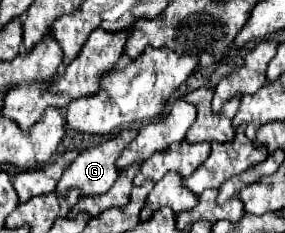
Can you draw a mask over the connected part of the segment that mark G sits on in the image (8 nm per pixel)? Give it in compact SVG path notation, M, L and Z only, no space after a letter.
M111 139L83 151L59 179L57 193L61 197L67 197L73 187L81 189L81 195L105 193L119 175L115 167L119 155L119 139Z

